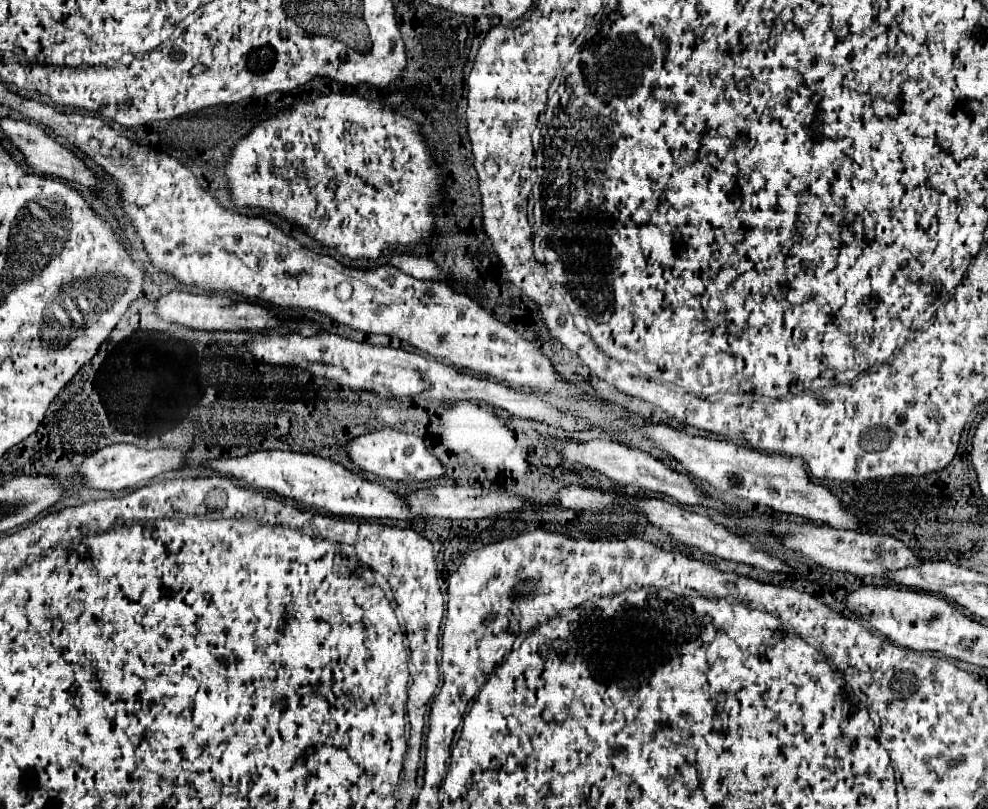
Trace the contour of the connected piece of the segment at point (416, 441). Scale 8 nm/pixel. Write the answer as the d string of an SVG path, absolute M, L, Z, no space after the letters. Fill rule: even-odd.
M381 429L373 433L359 435L351 441L345 443L347 457L351 463L363 471L369 471L377 477L383 479L395 479L395 481L427 481L427 479L437 479L441 477L443 465L427 451L423 439L417 435L407 435L395 429Z

